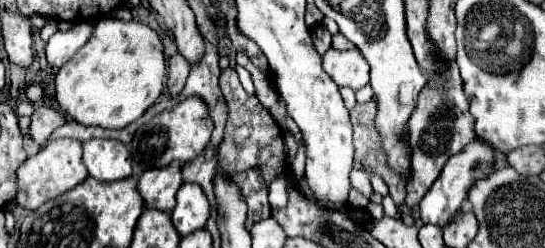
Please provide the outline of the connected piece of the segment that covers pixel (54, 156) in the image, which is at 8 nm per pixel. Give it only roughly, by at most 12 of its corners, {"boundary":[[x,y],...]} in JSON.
{"boundary":[[48,141],[18,167],[16,205],[38,209],[88,177],[82,143]]}

